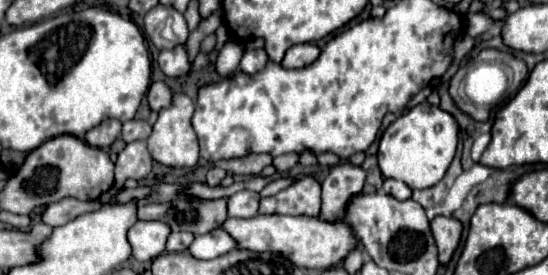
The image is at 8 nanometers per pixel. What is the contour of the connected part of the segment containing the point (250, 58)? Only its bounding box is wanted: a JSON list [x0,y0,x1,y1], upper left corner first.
[240,50,268,74]

